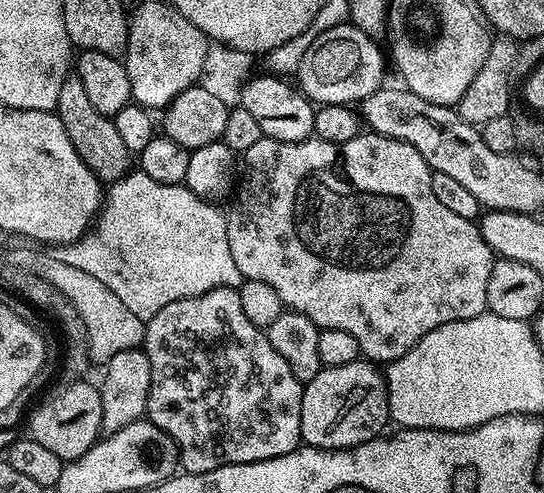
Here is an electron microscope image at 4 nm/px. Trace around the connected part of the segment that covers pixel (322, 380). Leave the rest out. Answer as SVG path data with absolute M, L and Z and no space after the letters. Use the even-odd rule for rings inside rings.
M357 361L350 365L338 365L337 367L321 366L320 372L308 383L304 384L304 392L302 393L302 425L300 426L300 438L307 446L321 447L324 451L344 451L347 447L357 447L371 439L379 439L385 434L386 428L389 426L390 416L388 414L388 388L386 386L386 379L383 374L380 375L375 371L377 368L368 361Z

